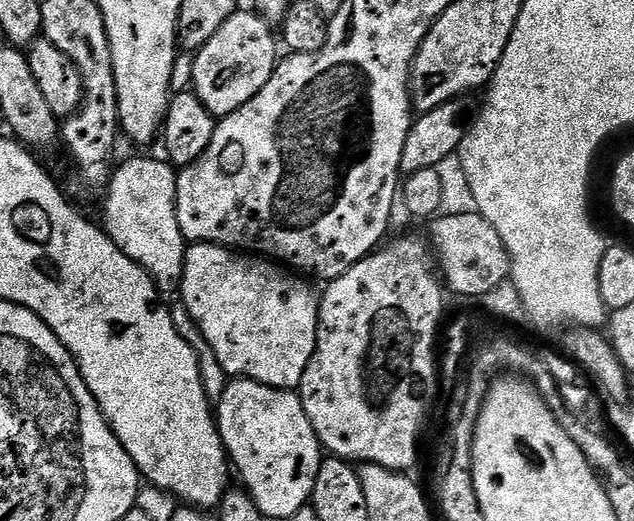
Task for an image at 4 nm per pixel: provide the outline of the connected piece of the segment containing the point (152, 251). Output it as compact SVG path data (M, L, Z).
M128 159L117 166L108 181L104 199L103 230L130 261L134 261L156 283L161 293L179 292L184 272L186 240L178 225L176 208L177 168L160 159Z

